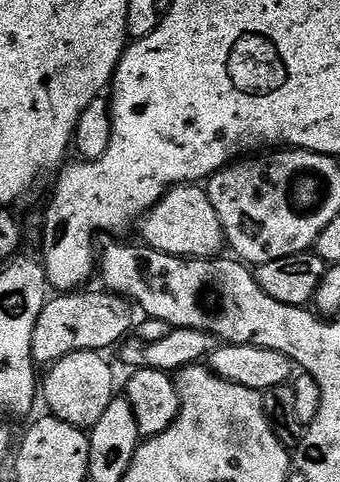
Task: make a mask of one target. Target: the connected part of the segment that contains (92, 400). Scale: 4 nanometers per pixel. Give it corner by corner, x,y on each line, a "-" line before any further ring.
73,352
49,365
50,372
40,384
41,399
46,399
49,415
72,426
89,430
100,422
108,402
116,398
114,392
114,372
102,352

